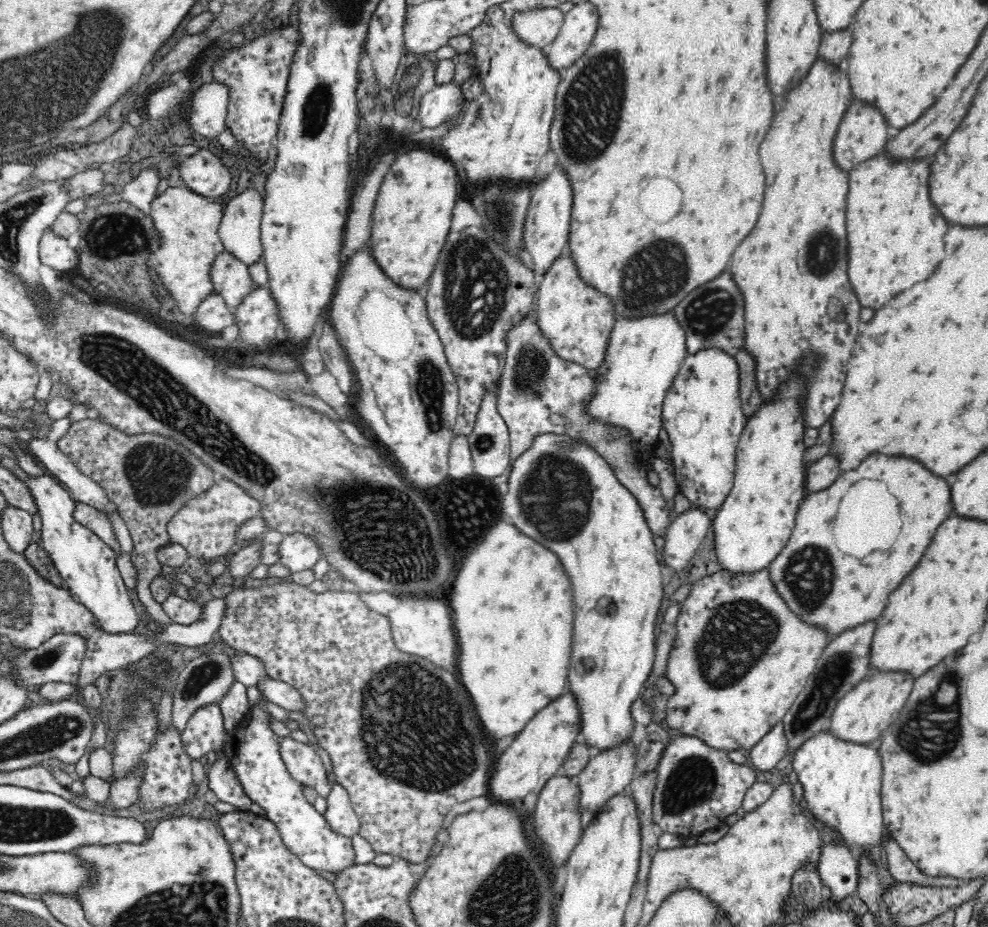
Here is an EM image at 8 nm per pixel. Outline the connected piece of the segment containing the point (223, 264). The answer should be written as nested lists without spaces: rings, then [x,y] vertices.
[[[227,251],[216,256],[210,269],[211,281],[214,292],[224,299],[226,306],[237,308],[256,288],[250,279],[248,267],[246,263],[242,263]]]

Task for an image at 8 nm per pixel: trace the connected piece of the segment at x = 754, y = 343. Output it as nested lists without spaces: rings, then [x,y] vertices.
[[[818,58],[818,59],[817,59],[817,60],[816,60],[816,61],[815,61],[815,62],[814,62],[814,64],[813,64],[813,66],[812,66],[812,68],[810,68],[810,70],[808,70],[808,72],[807,72],[807,74],[806,74],[806,76],[804,76],[804,78],[802,78],[802,82],[800,82],[800,84],[798,84],[798,86],[796,86],[796,88],[792,88],[792,89],[790,89],[790,92],[786,92],[786,95],[785,95],[785,96],[786,96],[786,98],[784,98],[784,106],[782,106],[782,108],[780,108],[780,110],[778,110],[778,114],[776,114],[776,116],[774,116],[774,120],[772,120],[772,126],[770,126],[770,130],[768,130],[768,134],[766,134],[766,138],[764,138],[764,142],[762,142],[762,146],[760,146],[760,158],[762,158],[762,166],[764,166],[764,172],[765,172],[765,176],[766,176],[766,196],[764,196],[764,204],[762,204],[762,212],[760,212],[760,218],[758,218],[758,222],[756,222],[756,226],[754,226],[754,230],[752,230],[752,232],[750,232],[750,236],[746,236],[746,240],[744,240],[744,242],[742,242],[742,244],[740,244],[740,246],[738,246],[738,248],[736,248],[736,252],[734,252],[734,256],[732,256],[732,262],[730,262],[730,272],[732,272],[732,276],[734,276],[734,282],[736,282],[736,284],[738,284],[738,288],[740,288],[740,292],[742,292],[742,294],[744,294],[744,320],[746,320],[746,332],[745,332],[745,337],[744,337],[744,340],[745,340],[745,341],[744,341],[744,344],[743,344],[743,346],[744,346],[744,347],[745,347],[745,349],[746,349],[746,350],[747,350],[747,351],[748,351],[748,352],[750,352],[750,354],[752,354],[752,357],[754,357],[754,361],[756,361],[756,362],[758,362],[758,364],[756,364],[756,365],[755,365],[755,368],[756,368],[756,370],[755,370],[755,378],[756,378],[756,382],[758,382],[758,390],[760,390],[760,394],[762,394],[762,400],[764,400],[764,402],[766,402],[766,400],[772,400],[772,398],[774,398],[774,396],[776,396],[776,392],[778,392],[778,386],[780,386],[780,384],[784,384],[784,380],[788,380],[788,378],[790,378],[790,376],[792,376],[792,372],[794,372],[794,370],[796,370],[796,368],[798,368],[798,365],[799,365],[799,363],[800,363],[800,362],[801,362],[801,361],[802,361],[802,360],[803,360],[803,357],[804,357],[804,356],[805,356],[805,355],[806,355],[806,354],[810,354],[810,350],[812,350],[812,354],[816,354],[816,355],[818,355],[818,356],[820,356],[820,362],[818,362],[818,366],[820,366],[820,368],[816,368],[816,372],[814,372],[814,376],[812,376],[812,378],[808,378],[808,386],[806,386],[806,388],[812,388],[812,390],[810,390],[810,392],[805,392],[805,398],[806,398],[806,400],[805,400],[805,401],[804,401],[804,402],[803,402],[803,413],[804,413],[804,414],[806,414],[806,418],[805,418],[805,420],[806,420],[806,426],[810,426],[810,428],[818,428],[818,426],[822,426],[822,424],[826,424],[826,422],[828,422],[828,420],[830,420],[830,416],[832,416],[832,412],[834,412],[834,410],[836,410],[836,406],[838,406],[838,404],[840,404],[840,394],[842,394],[842,392],[840,392],[840,390],[842,390],[842,386],[844,386],[844,378],[846,378],[846,364],[848,364],[848,360],[850,360],[850,350],[852,350],[852,346],[854,346],[854,340],[856,340],[856,334],[858,334],[858,324],[860,324],[860,304],[858,304],[858,298],[856,298],[856,294],[854,294],[854,292],[852,292],[852,286],[850,286],[850,282],[848,282],[848,276],[846,276],[846,268],[848,268],[848,242],[846,242],[846,220],[844,220],[844,218],[846,218],[846,194],[848,194],[848,190],[849,190],[849,184],[848,184],[848,177],[849,177],[849,175],[848,175],[848,171],[846,171],[846,170],[842,170],[842,169],[841,169],[841,168],[840,168],[840,167],[839,167],[839,166],[838,166],[838,165],[837,165],[837,164],[836,164],[836,161],[835,161],[835,160],[834,160],[834,157],[833,157],[833,142],[834,142],[834,137],[835,137],[835,136],[836,136],[836,131],[837,131],[837,130],[838,130],[838,127],[839,127],[839,124],[840,124],[840,123],[841,123],[841,120],[842,120],[842,117],[843,117],[843,116],[844,116],[844,115],[845,115],[845,112],[846,112],[846,111],[847,111],[847,108],[846,108],[846,100],[848,100],[848,96],[850,96],[850,92],[851,92],[851,88],[850,88],[850,84],[848,84],[848,75],[847,75],[847,72],[845,72],[845,66],[844,66],[844,72],[842,72],[842,66],[840,66],[840,64],[838,64],[838,66],[833,66],[833,64],[830,64],[830,66],[828,66],[828,64],[826,64],[826,61],[825,61],[825,60],[823,60],[823,58]]]

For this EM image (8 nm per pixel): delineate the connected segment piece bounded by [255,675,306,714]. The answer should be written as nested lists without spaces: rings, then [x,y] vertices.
[[[266,675],[256,684],[257,689],[267,698],[268,701],[288,711],[306,712],[303,696],[298,689],[286,684],[284,681],[270,678]]]

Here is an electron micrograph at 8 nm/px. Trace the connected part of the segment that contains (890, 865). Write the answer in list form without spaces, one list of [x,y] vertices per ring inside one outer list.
[[[892,840],[884,842],[886,853],[883,857],[887,865],[887,870],[898,882],[914,883],[920,886],[942,886],[959,887],[965,880],[948,876],[926,876],[917,866],[912,864],[908,855],[902,851],[902,848]]]

